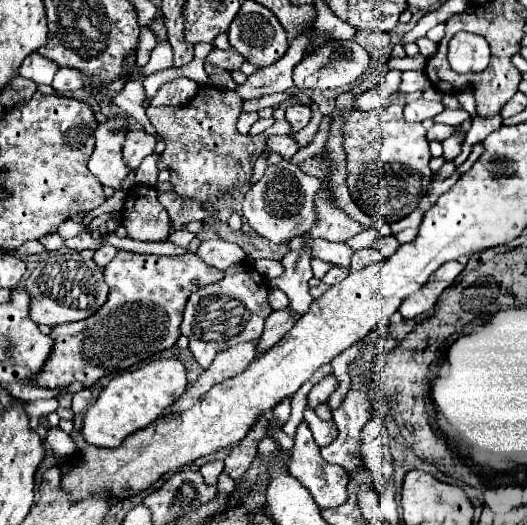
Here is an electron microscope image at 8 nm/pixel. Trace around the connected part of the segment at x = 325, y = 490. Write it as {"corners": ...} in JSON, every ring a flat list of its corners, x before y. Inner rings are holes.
{"corners":[[301,421,297,427,295,447,291,453,291,463,289,463,289,473,309,489,309,493,313,495,313,499,319,507,337,507,337,505,347,501,347,489,345,489,345,485,349,483,347,471,343,467,325,463,325,459,319,455,319,445,313,439,309,423,305,423,305,421]]}

